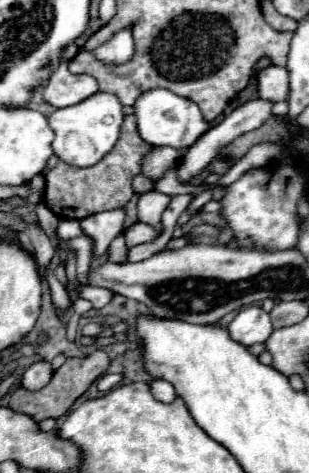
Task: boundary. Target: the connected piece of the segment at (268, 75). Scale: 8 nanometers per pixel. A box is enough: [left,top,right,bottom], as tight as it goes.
[258,67,288,103]

